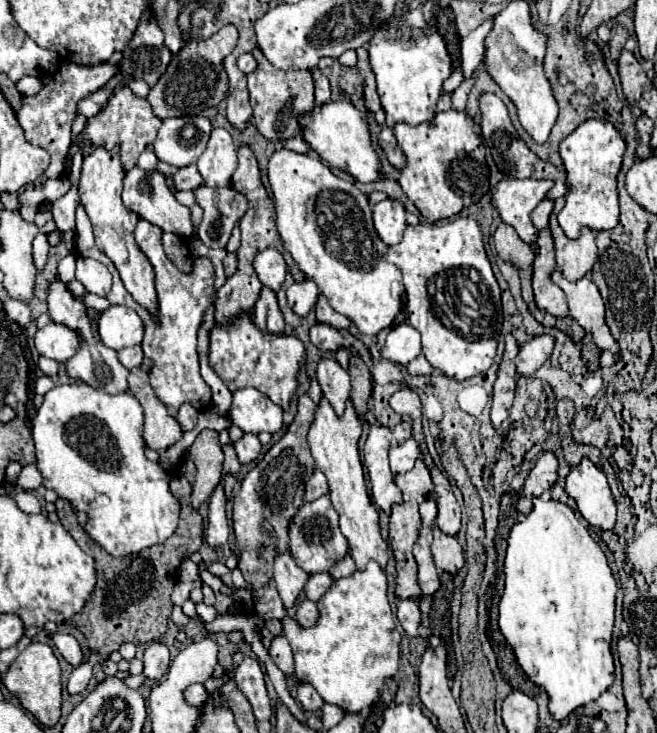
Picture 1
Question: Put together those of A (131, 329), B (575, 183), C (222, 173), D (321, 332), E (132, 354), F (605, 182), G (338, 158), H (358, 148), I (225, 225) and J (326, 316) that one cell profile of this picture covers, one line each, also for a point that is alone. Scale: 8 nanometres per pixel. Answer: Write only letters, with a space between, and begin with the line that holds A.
A
B F
C
D
E
G H
I
J

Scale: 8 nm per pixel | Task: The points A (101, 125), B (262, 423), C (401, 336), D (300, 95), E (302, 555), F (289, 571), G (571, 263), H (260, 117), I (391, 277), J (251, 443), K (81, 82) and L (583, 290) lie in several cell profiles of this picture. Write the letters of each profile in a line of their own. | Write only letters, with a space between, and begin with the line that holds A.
A
B
C
D H
E
F
G
I
J
K
L

